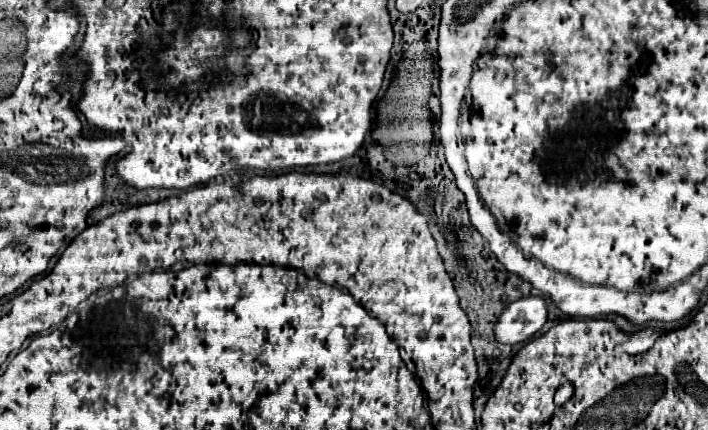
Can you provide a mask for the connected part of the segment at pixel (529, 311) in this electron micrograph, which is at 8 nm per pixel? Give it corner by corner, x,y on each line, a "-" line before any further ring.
526,297
508,305
496,323
496,339
500,343
520,343
530,339
548,321
546,301
542,297

